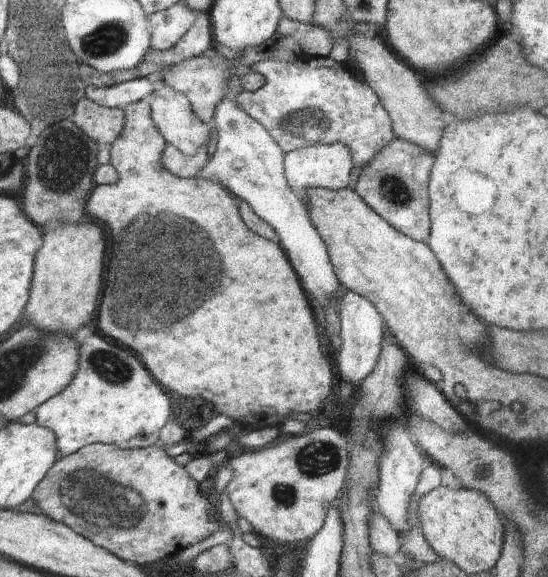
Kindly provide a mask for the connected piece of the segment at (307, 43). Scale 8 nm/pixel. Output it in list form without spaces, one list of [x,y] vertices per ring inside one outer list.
[[[286,17],[279,20],[277,31],[298,41],[306,57],[328,57],[334,40],[332,35],[318,25],[306,24]]]

